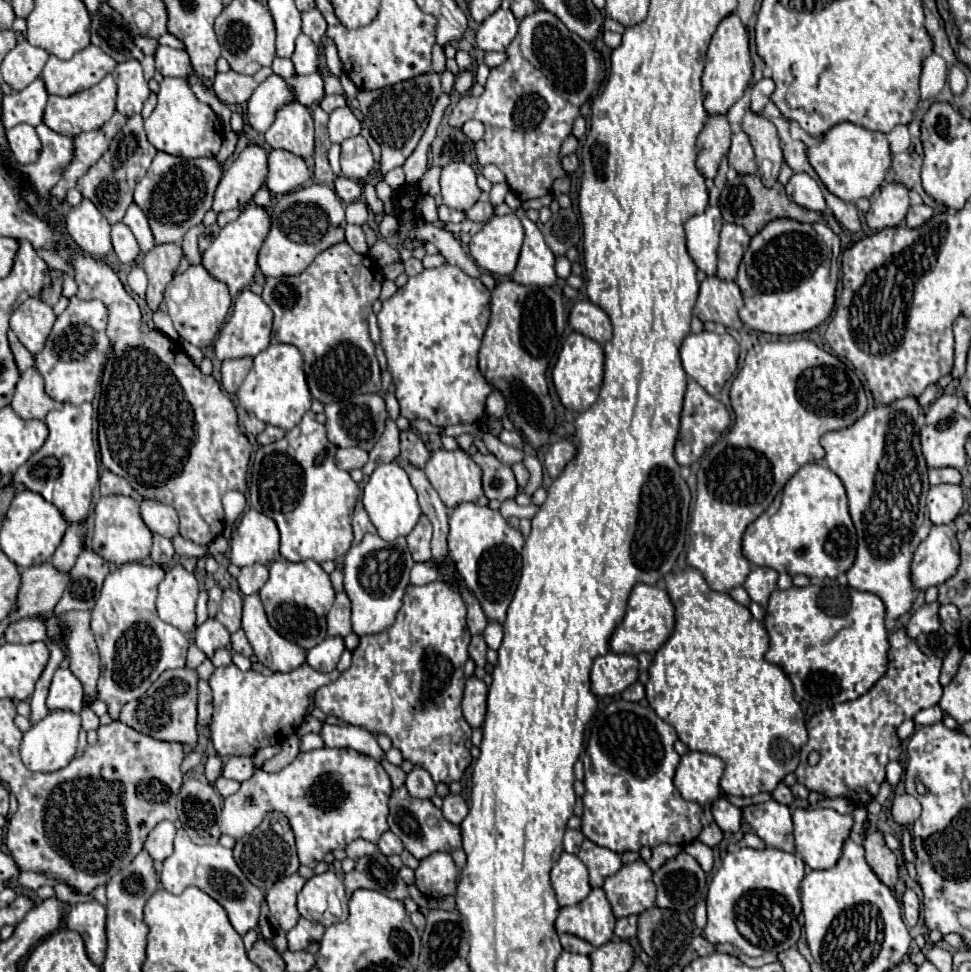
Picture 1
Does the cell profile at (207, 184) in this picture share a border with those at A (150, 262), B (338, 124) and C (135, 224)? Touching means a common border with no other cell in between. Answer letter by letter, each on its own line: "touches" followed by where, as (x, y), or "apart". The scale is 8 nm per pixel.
A: touches (169, 242)
B: apart
C: touches (147, 221)

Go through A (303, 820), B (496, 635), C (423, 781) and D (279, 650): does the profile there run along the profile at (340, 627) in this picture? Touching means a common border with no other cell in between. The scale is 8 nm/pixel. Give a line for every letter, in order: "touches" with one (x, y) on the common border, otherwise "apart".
A: apart
B: apart
C: apart
D: apart

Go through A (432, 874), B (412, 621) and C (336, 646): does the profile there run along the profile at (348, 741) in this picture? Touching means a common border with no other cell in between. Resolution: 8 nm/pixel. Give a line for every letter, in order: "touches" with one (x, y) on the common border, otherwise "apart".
A: apart
B: touches (361, 727)
C: apart

